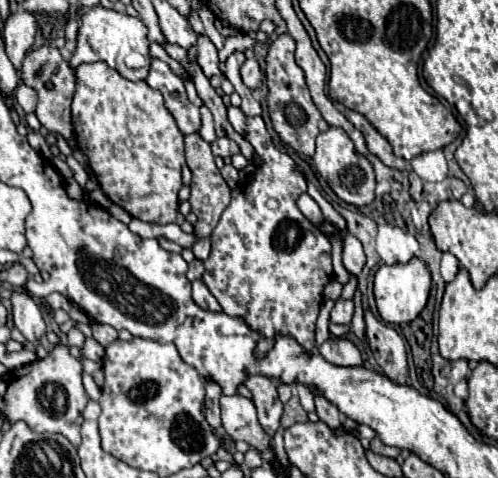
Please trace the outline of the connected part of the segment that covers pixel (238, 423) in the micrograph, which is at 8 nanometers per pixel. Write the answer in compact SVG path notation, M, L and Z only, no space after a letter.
M240 394L222 396L220 410L222 410L222 426L232 440L244 440L250 446L258 448L266 462L274 458L274 448L270 444L270 438L264 434L264 430L256 420L256 408L250 398L244 398Z

